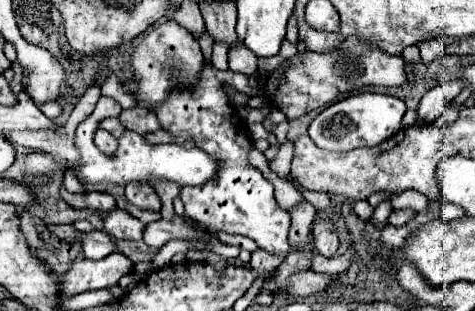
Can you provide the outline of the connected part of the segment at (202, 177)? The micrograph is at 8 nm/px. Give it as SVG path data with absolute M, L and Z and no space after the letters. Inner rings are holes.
M90 115L84 123L80 123L80 127L76 131L76 147L80 149L82 159L80 159L80 167L74 169L74 173L86 185L102 183L102 181L126 185L134 179L148 181L152 177L152 179L168 179L168 181L178 183L180 187L186 187L186 185L202 185L202 183L210 181L218 171L216 159L212 159L202 149L198 149L198 147L184 149L184 147L174 145L174 143L168 143L168 145L138 143L138 149L122 149L122 157L108 157L94 145L92 127L94 127L94 115Z

